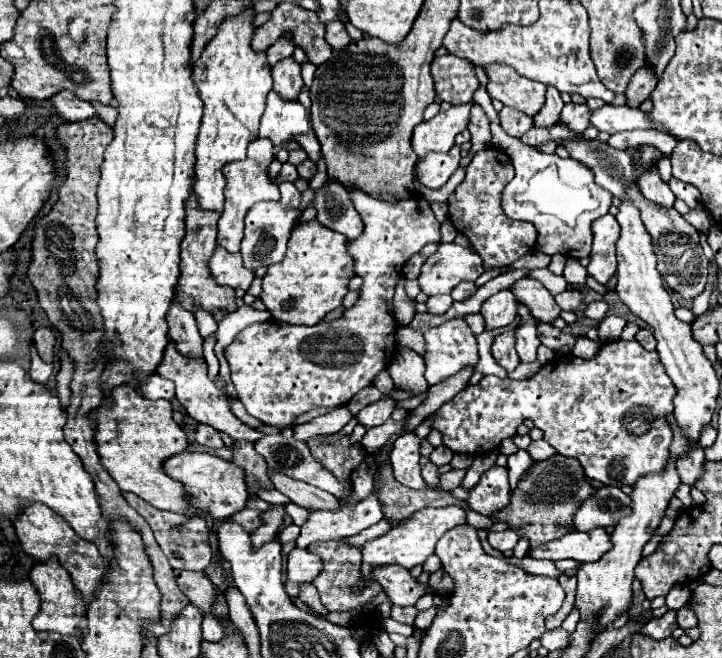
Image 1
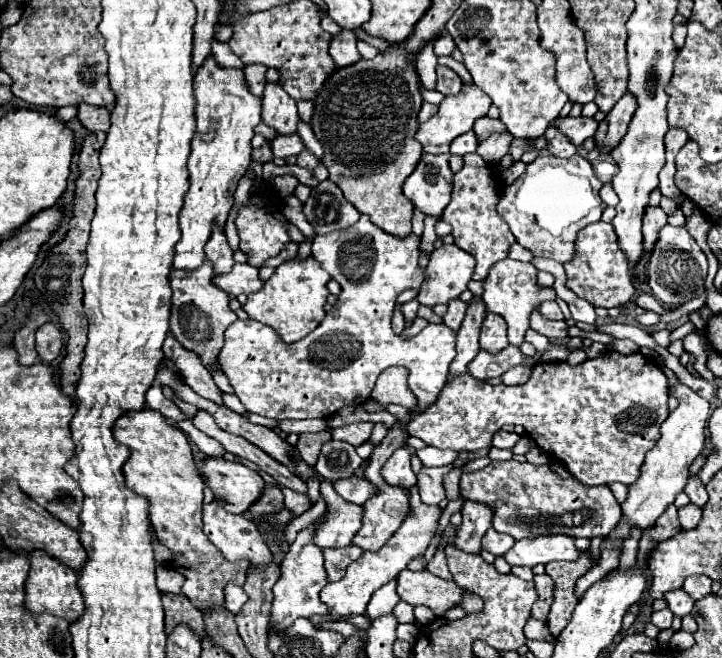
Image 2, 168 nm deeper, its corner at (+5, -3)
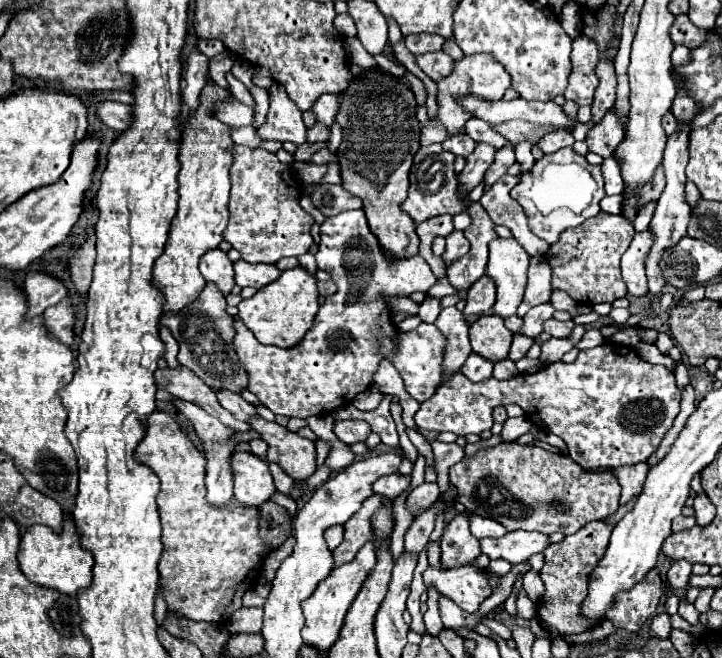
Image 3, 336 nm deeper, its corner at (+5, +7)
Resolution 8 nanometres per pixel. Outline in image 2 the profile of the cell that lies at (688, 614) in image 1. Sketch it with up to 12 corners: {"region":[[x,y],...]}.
{"region":[[684,589],[668,591],[666,599],[670,611],[686,617],[694,607]]}

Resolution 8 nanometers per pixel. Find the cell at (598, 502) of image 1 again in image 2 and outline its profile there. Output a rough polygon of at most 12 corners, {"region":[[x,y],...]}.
{"region":[[492,461],[460,479],[514,539],[606,537],[608,485],[548,465]]}

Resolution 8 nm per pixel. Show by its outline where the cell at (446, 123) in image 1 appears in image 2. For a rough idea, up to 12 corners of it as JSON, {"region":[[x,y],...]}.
{"region":[[476,85],[446,97],[420,123],[424,153],[440,155],[490,109]]}

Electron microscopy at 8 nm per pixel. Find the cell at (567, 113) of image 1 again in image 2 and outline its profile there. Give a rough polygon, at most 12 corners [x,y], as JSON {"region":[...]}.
{"region":[[548,127],[546,135],[550,143],[548,151],[556,157],[572,157],[578,147],[562,135]]}

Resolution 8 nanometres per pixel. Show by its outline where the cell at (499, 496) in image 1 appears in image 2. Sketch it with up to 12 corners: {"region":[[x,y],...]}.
{"region":[[464,501],[454,545],[478,553],[494,509]]}

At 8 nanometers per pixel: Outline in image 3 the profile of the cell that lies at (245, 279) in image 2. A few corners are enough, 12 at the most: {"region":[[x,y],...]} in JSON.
{"region":[[236,261],[236,285],[262,289],[280,277],[276,265]]}

